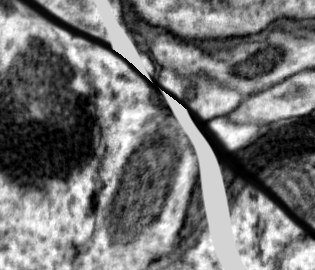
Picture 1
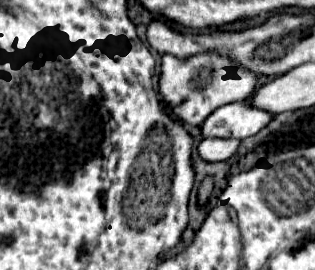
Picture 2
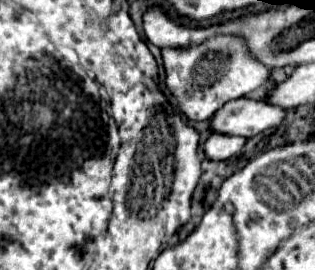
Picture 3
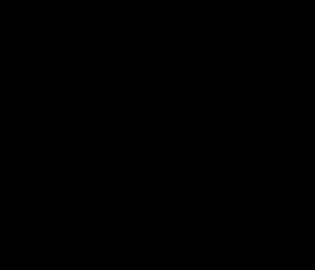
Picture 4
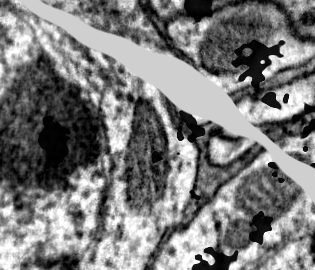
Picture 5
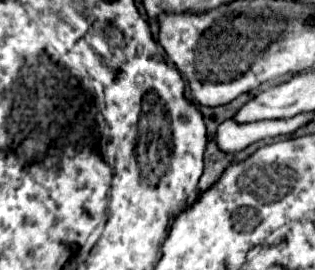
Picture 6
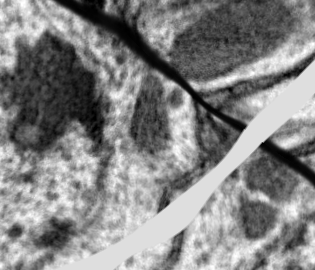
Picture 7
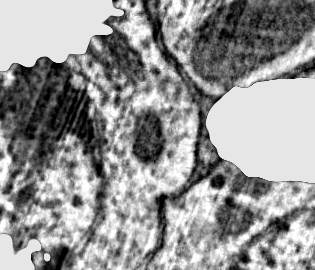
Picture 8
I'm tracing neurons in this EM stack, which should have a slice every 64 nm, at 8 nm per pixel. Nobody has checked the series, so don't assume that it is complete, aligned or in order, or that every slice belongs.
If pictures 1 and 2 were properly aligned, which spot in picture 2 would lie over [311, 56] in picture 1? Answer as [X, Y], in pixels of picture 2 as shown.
[312, 50]

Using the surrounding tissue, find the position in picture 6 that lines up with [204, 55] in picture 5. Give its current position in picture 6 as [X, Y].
[196, 68]

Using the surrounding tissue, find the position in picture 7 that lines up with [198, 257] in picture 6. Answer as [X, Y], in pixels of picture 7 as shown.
[215, 263]

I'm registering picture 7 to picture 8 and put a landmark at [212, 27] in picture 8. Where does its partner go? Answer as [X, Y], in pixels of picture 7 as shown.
[190, 34]

